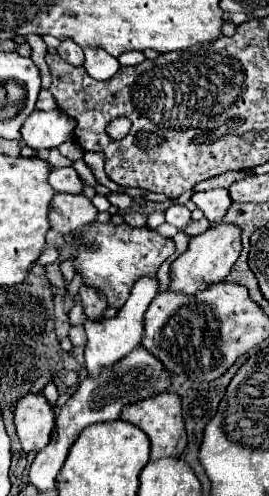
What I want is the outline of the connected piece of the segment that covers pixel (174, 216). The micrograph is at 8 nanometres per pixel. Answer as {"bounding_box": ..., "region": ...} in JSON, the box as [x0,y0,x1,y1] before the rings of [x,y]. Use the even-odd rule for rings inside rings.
{"bounding_box":[165,205,191,229],"region":[[[171,205],[165,211],[167,223],[173,223],[177,229],[183,229],[187,223],[191,223],[191,211],[185,205]]]}

